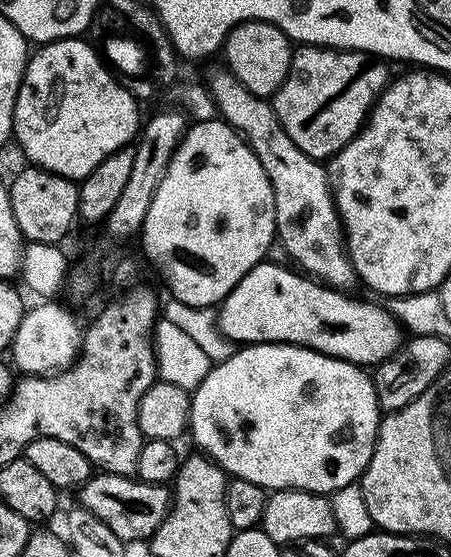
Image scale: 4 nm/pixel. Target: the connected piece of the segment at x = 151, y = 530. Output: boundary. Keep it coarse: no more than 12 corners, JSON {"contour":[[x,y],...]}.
{"contour":[[98,471],[79,488],[119,539],[148,541],[171,492]]}

